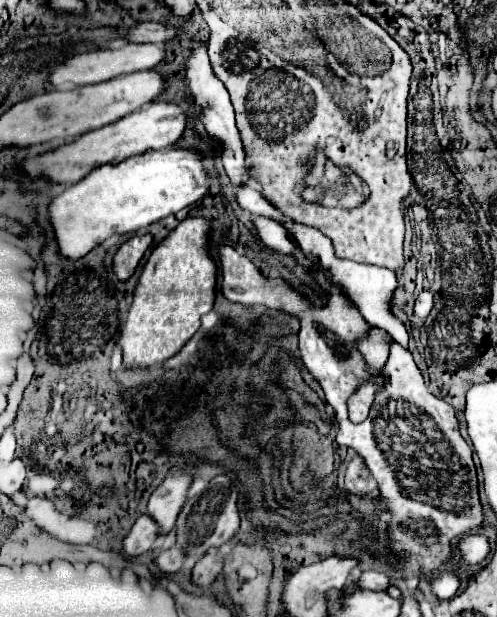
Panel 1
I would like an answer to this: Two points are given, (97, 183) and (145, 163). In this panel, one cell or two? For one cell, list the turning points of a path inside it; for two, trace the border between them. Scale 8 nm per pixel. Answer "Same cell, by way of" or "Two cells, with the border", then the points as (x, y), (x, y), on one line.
Same cell, by way of (124, 183)

